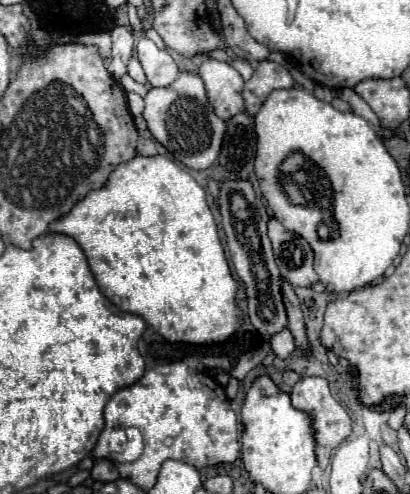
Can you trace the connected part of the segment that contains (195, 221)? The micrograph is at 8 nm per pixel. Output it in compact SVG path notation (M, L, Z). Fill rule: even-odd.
M138 155L118 165L102 189L88 193L68 215L54 221L48 231L72 237L82 247L94 279L108 301L124 313L140 315L166 341L204 345L226 341L236 333L240 325L240 313L234 303L238 283L230 275L206 193L172 159L164 155Z

